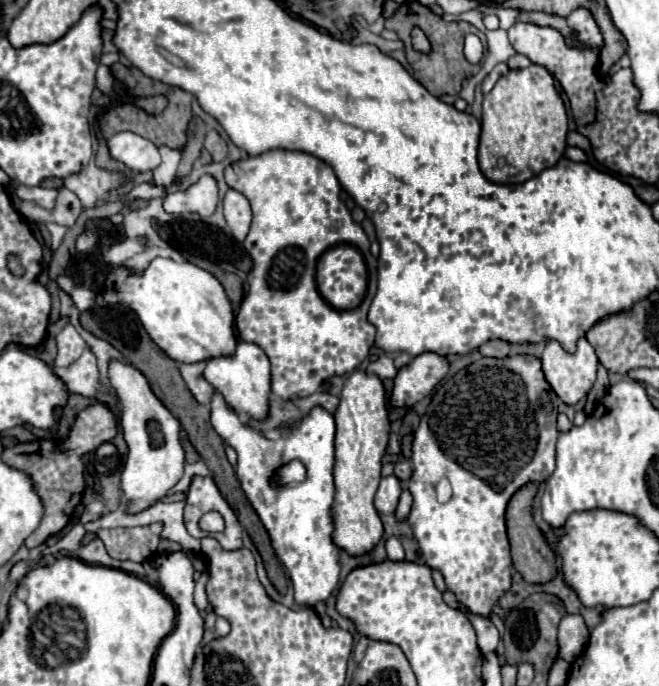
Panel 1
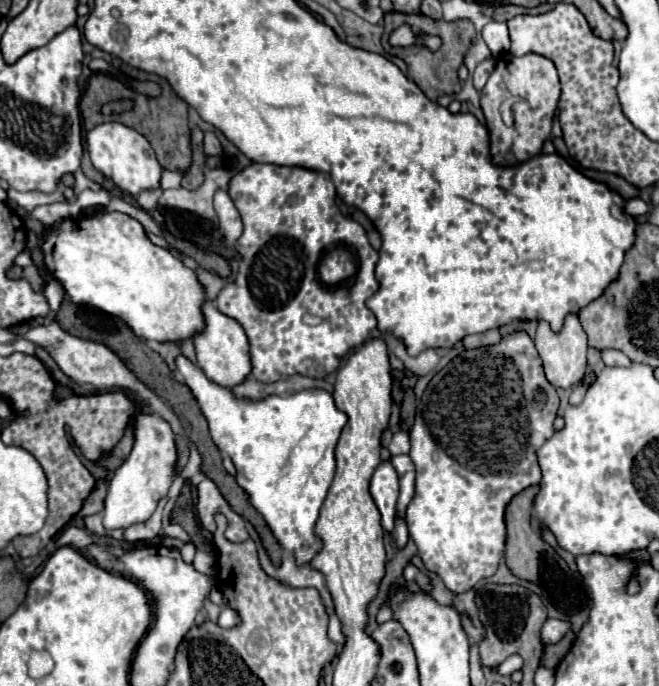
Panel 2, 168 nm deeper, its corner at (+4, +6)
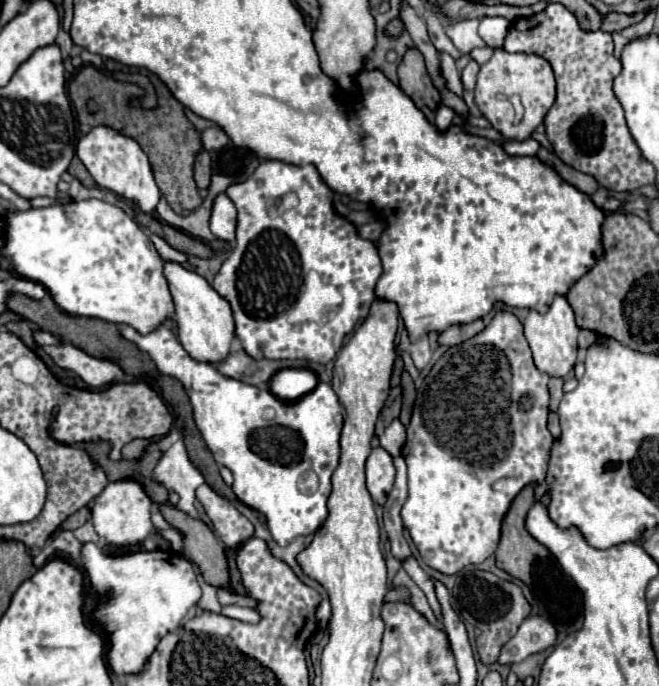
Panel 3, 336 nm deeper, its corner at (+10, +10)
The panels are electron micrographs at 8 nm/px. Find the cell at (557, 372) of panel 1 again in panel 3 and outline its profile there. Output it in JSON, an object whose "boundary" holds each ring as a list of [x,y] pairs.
{"boundary":[[[556,296],[550,310],[546,314],[530,312],[524,322],[524,334],[528,338],[528,344],[534,354],[534,364],[540,372],[560,378],[566,376],[574,364],[576,364],[576,338],[578,338],[578,326],[574,322],[574,312],[564,296]]]}

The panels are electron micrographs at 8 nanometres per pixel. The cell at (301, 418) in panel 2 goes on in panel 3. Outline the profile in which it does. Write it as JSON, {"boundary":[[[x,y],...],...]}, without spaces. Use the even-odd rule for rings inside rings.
{"boundary":[[[164,324],[150,334],[138,334],[130,326],[122,326],[120,332],[126,340],[148,352],[162,374],[174,376],[184,384],[206,446],[218,464],[232,470],[232,490],[236,496],[266,516],[272,538],[278,544],[290,544],[296,536],[316,532],[328,514],[326,500],[330,496],[330,476],[338,466],[338,438],[344,416],[344,408],[330,384],[320,382],[306,396],[284,402],[270,394],[270,390],[226,378],[212,364],[196,362]],[[306,470],[314,470],[320,478],[320,486],[314,494],[302,494],[298,490],[298,478]]]}

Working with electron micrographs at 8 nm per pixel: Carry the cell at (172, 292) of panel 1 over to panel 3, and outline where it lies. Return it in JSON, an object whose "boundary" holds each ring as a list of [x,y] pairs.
{"boundary":[[[102,200],[68,202],[50,208],[30,208],[28,212],[6,212],[6,242],[2,254],[14,264],[14,270],[34,282],[44,284],[58,306],[74,316],[102,318],[114,324],[126,324],[148,334],[174,316],[174,300],[164,276],[164,260],[150,238],[140,230],[122,208]]]}

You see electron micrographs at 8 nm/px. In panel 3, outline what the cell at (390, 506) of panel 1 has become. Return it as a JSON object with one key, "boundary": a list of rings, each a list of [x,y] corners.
{"boundary":[[[374,448],[366,460],[366,488],[378,506],[386,504],[386,496],[394,486],[392,456],[384,448]]]}

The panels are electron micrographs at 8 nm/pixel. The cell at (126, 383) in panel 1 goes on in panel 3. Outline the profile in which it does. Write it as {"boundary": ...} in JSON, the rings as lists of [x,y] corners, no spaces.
{"boundary":[[[124,478],[116,482],[108,482],[108,486],[92,500],[92,524],[94,530],[106,538],[106,542],[116,546],[130,546],[136,542],[142,542],[152,532],[152,520],[150,520],[150,508],[152,498],[144,490],[144,486],[138,480]]]}

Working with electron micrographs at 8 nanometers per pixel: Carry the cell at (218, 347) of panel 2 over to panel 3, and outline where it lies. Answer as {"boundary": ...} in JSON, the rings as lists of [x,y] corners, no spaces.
{"boundary":[[[176,262],[164,264],[164,274],[174,298],[176,306],[176,324],[178,324],[178,338],[184,350],[194,358],[210,364],[218,364],[218,360],[226,360],[230,352],[230,344],[234,340],[234,316],[230,304],[196,272],[182,268]]]}

